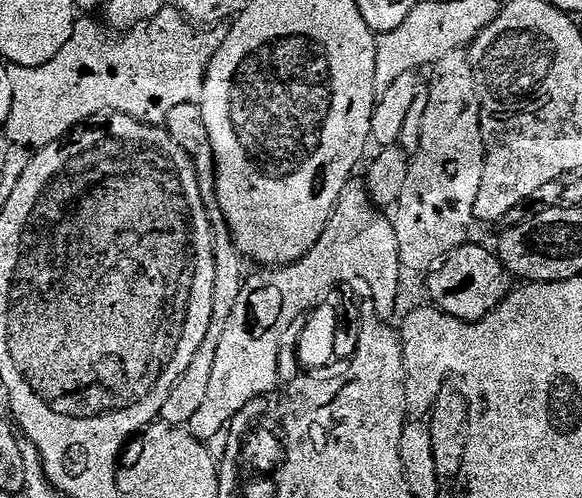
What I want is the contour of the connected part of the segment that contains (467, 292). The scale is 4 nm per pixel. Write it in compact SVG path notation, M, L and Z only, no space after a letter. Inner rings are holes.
M465 243L448 254L439 265L431 270L428 293L435 308L456 317L459 321L480 321L487 313L497 309L510 292L510 274L499 256L480 245Z

